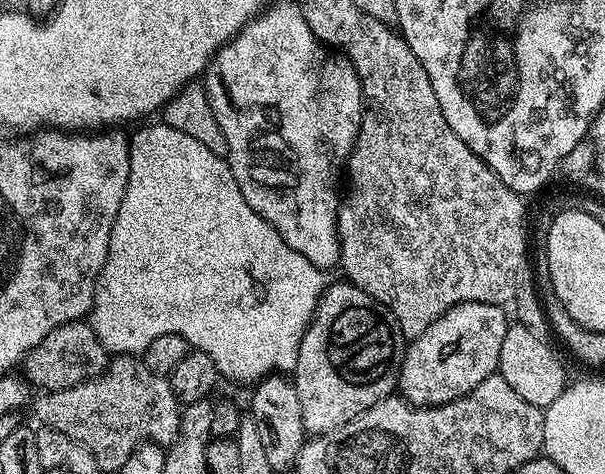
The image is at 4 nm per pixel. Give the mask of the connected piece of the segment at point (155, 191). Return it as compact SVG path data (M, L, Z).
M162 121L156 123L148 122L148 127L140 126L134 136L130 136L131 156L129 157L129 177L127 178L127 188L125 197L121 201L121 209L117 209L117 217L113 221L113 229L109 237L109 253L105 257L103 271L99 274L99 281L95 284L95 303L91 306L89 322L93 333L105 345L108 353L115 355L142 356L153 341L162 335L180 335L187 342L188 348L196 351L209 353L217 365L220 376L224 380L232 379L235 383L248 383L254 385L261 379L269 375L279 373L291 373L295 370L297 353L301 349L301 337L307 332L307 327L311 323L311 318L315 315L315 309L319 305L319 300L323 297L323 290L329 285L326 279L324 268L313 265L297 249L285 245L285 241L265 221L256 213L254 209L244 199L240 186L237 185L236 178L233 177L232 169L228 166L224 157L218 156L197 141L194 137L189 137L180 130L170 128Z

